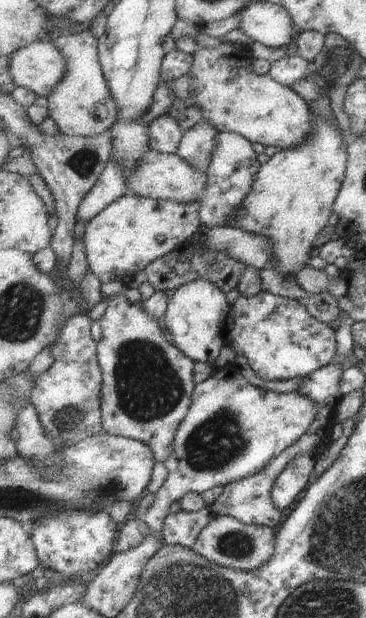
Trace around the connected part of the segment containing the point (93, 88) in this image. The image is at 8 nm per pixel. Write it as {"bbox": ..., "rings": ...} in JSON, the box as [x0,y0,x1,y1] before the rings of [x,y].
{"bbox":[48,16,118,137],"rings":[[[51,16],[48,20],[50,32],[60,32],[60,36],[52,42],[66,58],[66,74],[60,84],[48,96],[49,113],[60,127],[64,135],[93,137],[104,134],[111,129],[118,118],[118,104],[115,103],[107,77],[103,73],[100,62],[99,39],[90,30],[86,32],[72,32],[66,24],[64,16]]]}

